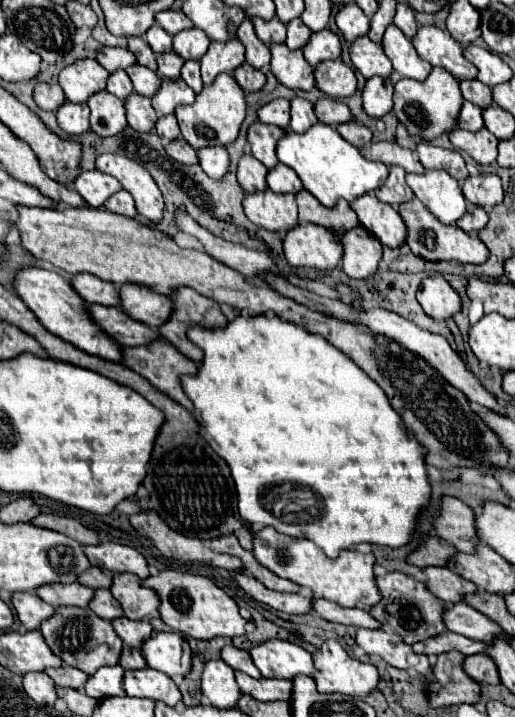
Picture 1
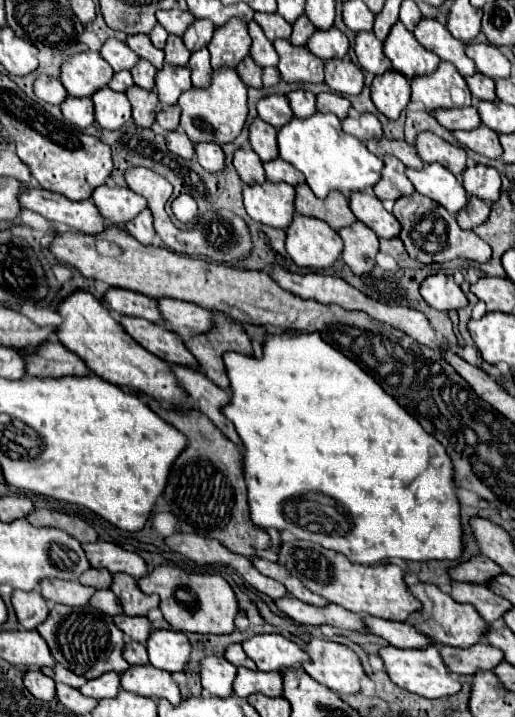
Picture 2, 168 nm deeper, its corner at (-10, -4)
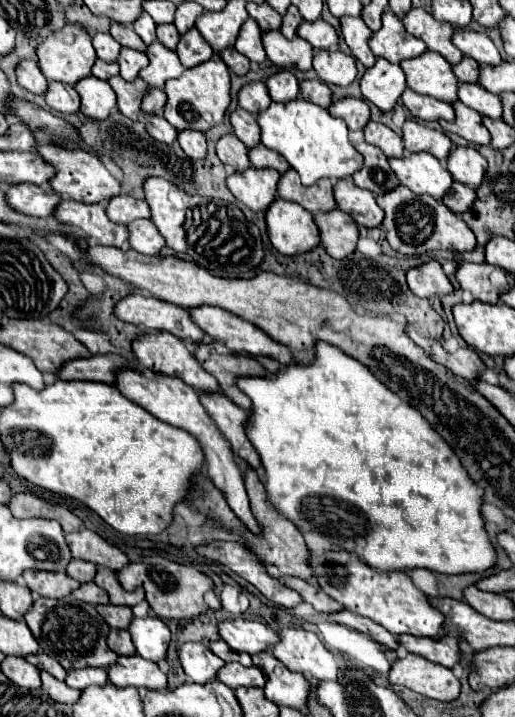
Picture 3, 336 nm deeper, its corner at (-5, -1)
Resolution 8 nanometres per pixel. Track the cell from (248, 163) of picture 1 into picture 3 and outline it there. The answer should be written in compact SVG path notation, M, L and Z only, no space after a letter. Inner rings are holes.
M225 135L219 139L217 143L217 155L225 165L231 165L235 171L245 171L251 167L249 155L247 155L247 147L233 135Z

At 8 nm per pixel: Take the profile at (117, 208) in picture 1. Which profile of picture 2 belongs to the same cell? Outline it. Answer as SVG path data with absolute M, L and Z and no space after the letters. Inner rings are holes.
M144 210L132 222L126 224L126 232L132 234L140 244L150 246L154 242L154 228L152 228L152 212Z

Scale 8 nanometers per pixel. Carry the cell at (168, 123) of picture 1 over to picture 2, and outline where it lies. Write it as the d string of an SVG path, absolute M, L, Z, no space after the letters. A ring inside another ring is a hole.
M166 106L156 114L156 122L164 128L164 132L176 130L178 128L178 120L180 120L180 106Z

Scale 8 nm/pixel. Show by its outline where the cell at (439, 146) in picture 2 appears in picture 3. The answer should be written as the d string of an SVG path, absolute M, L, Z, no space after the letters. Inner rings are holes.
M405 121L403 143L405 143L405 149L409 153L427 151L433 157L437 157L439 161L445 161L453 149L453 143L445 133L429 129L429 127L415 123L415 121Z

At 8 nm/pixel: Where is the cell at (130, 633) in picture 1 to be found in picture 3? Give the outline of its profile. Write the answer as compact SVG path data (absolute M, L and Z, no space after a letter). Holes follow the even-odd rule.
M99 605L97 607L99 615L115 629L127 629L131 619L133 619L133 611L129 607L117 607L117 605Z

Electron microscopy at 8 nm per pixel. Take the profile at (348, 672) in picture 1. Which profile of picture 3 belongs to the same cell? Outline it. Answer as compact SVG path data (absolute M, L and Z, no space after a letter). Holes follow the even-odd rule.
M283 629L279 637L281 641L271 647L271 653L291 671L311 675L319 681L335 681L339 677L339 665L333 653L315 633L305 629Z

